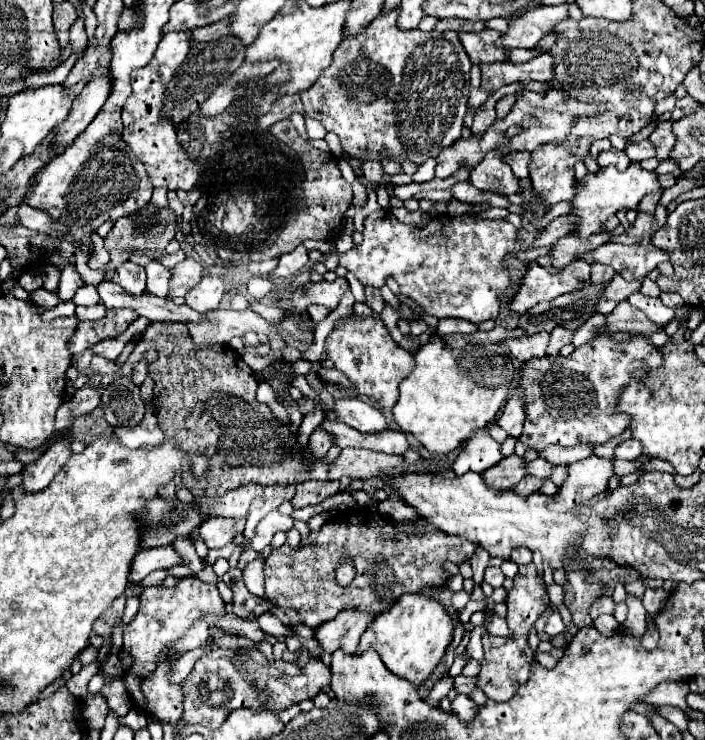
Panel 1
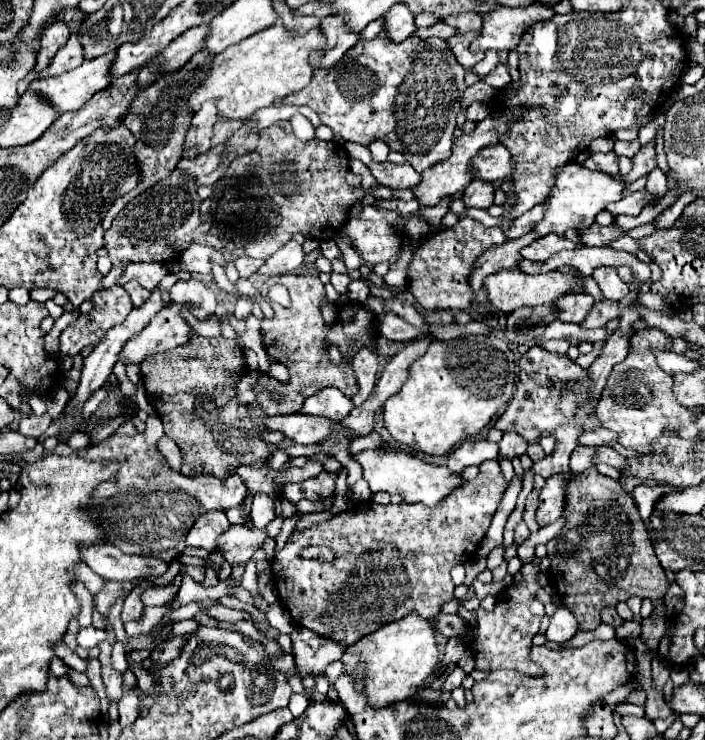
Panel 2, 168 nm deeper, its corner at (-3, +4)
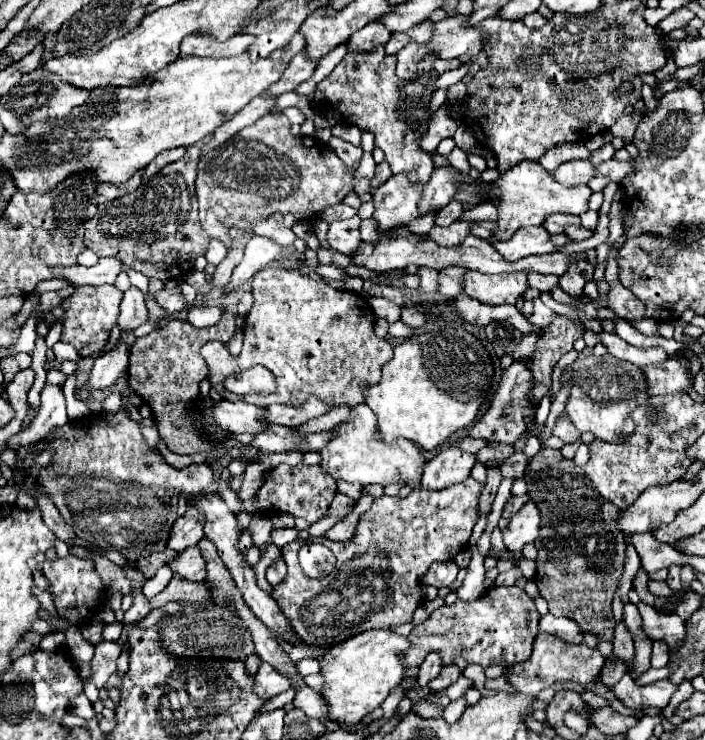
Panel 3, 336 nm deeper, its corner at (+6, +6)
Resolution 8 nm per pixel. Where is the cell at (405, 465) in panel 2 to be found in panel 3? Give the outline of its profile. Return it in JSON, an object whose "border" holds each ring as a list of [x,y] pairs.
{"border":[[[359,404],[351,408],[349,418],[331,430],[331,440],[319,450],[321,470],[333,476],[335,480],[359,482],[363,486],[367,484],[389,486],[401,480],[413,488],[419,486],[423,464],[425,464],[425,456],[421,454],[421,450],[411,440],[405,440],[405,438],[397,438],[391,444],[377,440],[375,424],[377,424],[377,418],[367,404]]]}

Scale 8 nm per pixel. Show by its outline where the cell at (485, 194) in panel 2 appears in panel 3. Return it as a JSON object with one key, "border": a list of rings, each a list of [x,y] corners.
{"border":[[[449,202],[445,208],[441,208],[437,214],[435,214],[435,226],[449,226],[453,224],[455,220],[459,220],[463,208],[459,202]]]}

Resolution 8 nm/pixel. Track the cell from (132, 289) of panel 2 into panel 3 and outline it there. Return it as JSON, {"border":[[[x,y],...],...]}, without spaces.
{"border":[[[131,286],[121,302],[121,314],[119,314],[119,328],[121,332],[133,332],[141,324],[147,322],[147,306],[143,300],[143,292]]]}

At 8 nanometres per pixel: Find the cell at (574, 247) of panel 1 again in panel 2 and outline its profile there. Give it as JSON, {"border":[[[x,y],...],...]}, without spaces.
{"border":[[[548,234],[548,236],[542,236],[538,240],[534,240],[528,248],[524,248],[520,254],[522,258],[526,260],[532,260],[532,262],[546,262],[552,254],[564,250],[564,248],[576,248],[574,240],[568,240],[568,238],[562,238],[558,234]]]}

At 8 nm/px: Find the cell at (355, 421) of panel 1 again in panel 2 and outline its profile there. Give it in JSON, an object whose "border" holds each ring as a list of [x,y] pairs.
{"border":[[[324,388],[318,394],[314,394],[312,398],[308,398],[300,412],[312,414],[312,416],[324,416],[330,420],[344,420],[352,408],[354,408],[352,400],[348,396],[344,396],[340,390]]]}

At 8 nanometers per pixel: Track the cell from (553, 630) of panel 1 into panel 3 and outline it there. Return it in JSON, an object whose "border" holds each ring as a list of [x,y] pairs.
{"border":[[[547,614],[541,618],[539,626],[543,632],[553,634],[567,644],[581,644],[583,642],[583,630],[579,630],[579,626],[575,622],[571,622],[571,618],[557,618],[553,614]]]}

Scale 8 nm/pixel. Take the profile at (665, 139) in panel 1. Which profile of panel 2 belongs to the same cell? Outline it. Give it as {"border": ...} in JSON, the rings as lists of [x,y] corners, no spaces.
{"border":[[[656,140],[642,146],[640,152],[632,160],[634,160],[634,168],[624,176],[624,180],[638,180],[640,176],[652,172],[658,166],[656,164]]]}

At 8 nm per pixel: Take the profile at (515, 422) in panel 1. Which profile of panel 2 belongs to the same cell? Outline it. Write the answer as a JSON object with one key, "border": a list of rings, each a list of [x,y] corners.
{"border":[[[508,430],[508,432],[504,432],[504,436],[500,440],[500,458],[502,456],[510,456],[510,458],[522,456],[526,452],[526,446],[528,446],[526,440],[518,432]]]}

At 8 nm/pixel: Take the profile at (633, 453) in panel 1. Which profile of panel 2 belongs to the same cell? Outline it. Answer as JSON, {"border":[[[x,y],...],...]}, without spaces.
{"border":[[[596,428],[592,432],[582,432],[578,442],[584,446],[610,446],[616,444],[616,434],[608,432],[608,428]]]}

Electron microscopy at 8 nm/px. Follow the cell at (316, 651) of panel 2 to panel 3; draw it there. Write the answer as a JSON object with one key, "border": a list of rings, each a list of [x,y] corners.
{"border":[[[263,662],[255,676],[255,694],[259,694],[259,698],[269,700],[269,698],[285,692],[287,688],[289,688],[289,678],[285,678],[273,666]]]}

